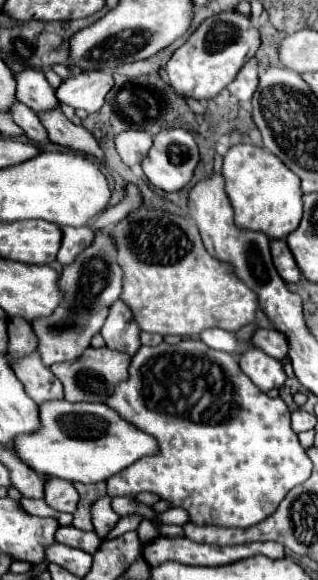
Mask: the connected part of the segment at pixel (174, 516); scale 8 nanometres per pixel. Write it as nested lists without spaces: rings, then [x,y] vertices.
[[[174,507],[174,509],[170,509],[170,511],[166,511],[166,513],[160,513],[158,515],[158,519],[154,521],[154,525],[158,525],[158,523],[174,523],[174,525],[184,525],[184,523],[188,523],[188,511],[184,511],[182,507]]]

